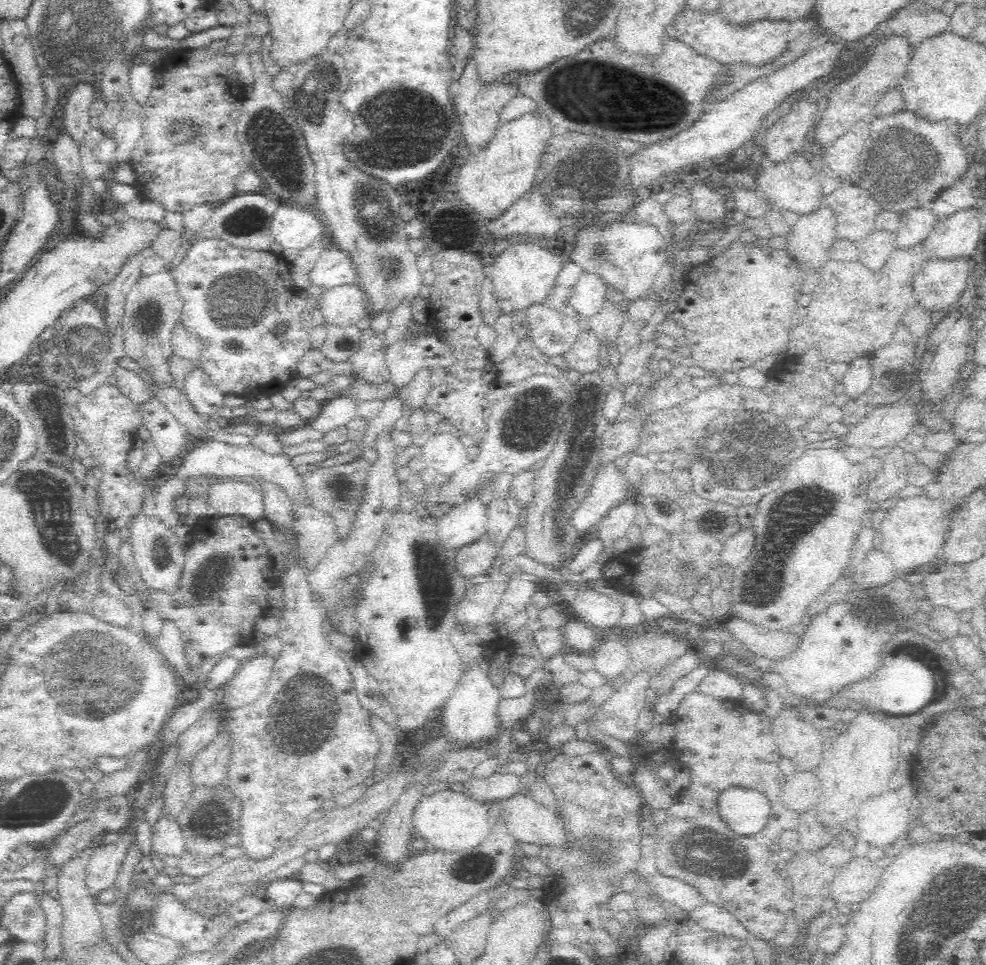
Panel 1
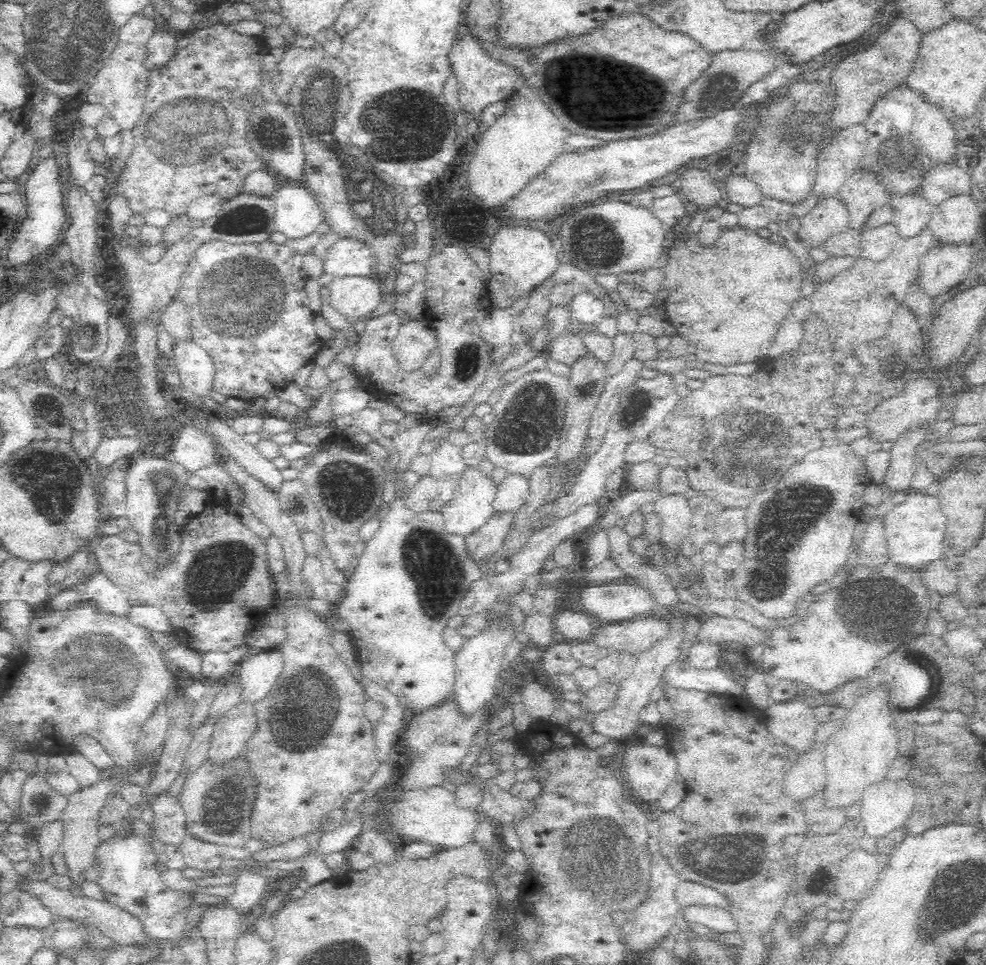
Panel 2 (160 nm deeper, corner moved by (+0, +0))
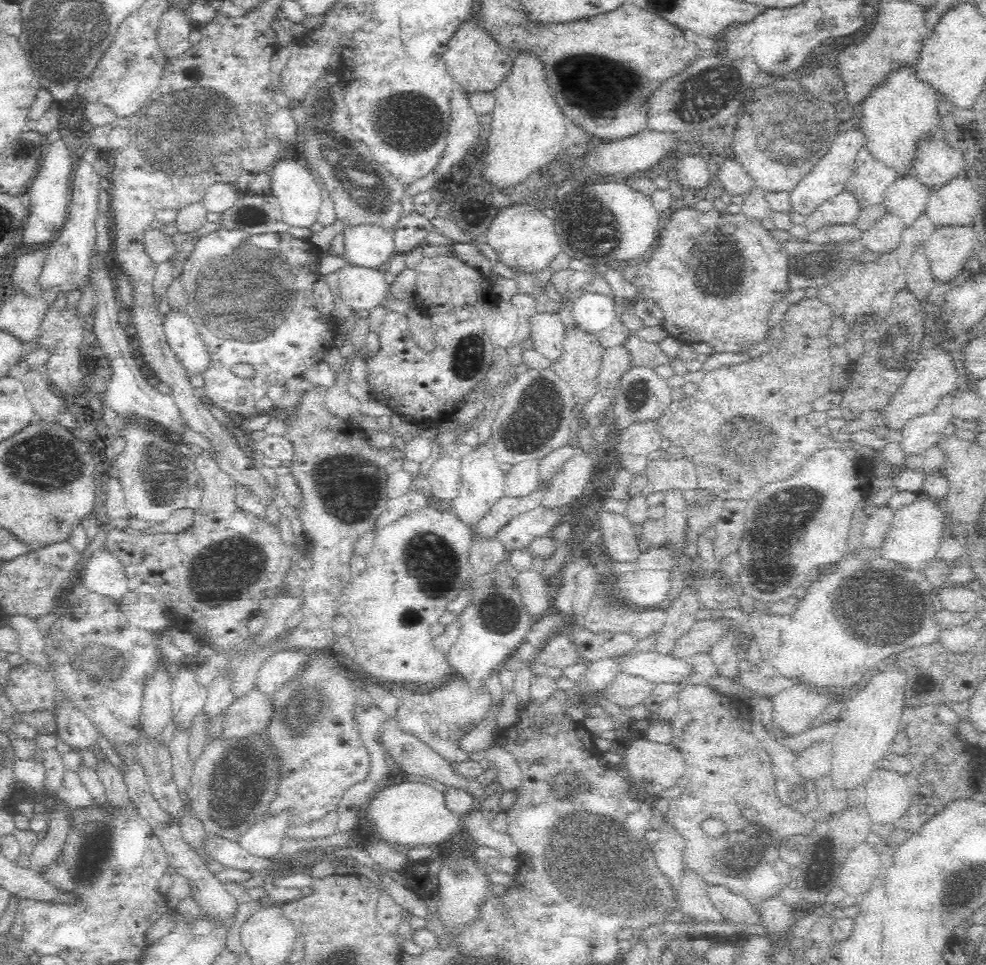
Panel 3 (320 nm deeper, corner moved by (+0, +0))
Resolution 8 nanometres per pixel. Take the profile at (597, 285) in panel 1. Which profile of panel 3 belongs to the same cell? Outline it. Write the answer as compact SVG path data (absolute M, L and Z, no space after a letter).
M588 292L572 304L571 312L574 320L578 322L577 328L598 332L614 321L614 309L620 309L620 306L612 306L612 302L606 300L602 294Z

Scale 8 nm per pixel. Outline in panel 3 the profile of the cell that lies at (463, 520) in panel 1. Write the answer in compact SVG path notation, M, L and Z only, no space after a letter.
M492 444L488 448L478 448L476 452L464 456L462 460L462 470L460 470L460 486L458 486L458 496L448 504L448 510L464 524L474 526L488 514L492 508L504 496L504 474L500 472L498 464L492 458Z

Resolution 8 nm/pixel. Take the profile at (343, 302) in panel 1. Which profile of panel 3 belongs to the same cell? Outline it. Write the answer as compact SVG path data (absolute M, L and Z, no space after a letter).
M346 265L337 273L339 298L352 312L370 312L387 299L390 285L384 279L383 270Z

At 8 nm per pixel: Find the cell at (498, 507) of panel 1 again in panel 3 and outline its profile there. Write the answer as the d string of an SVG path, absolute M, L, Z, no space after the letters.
M525 460L524 464L512 466L506 474L504 496L506 498L522 498L532 494L536 489L536 474L539 460Z

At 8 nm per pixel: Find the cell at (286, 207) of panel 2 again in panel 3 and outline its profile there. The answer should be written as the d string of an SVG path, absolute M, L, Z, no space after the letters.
M281 160L269 170L272 180L272 195L278 200L282 221L290 228L308 228L316 222L319 215L322 196L321 187L316 184L313 175L301 161Z

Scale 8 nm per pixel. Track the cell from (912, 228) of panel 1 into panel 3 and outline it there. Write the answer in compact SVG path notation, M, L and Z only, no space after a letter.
M912 176L896 180L892 184L892 188L888 188L886 192L886 208L890 208L888 212L896 214L904 224L914 224L926 210L926 202L928 202L928 192L924 190L924 186L920 182L916 182Z

